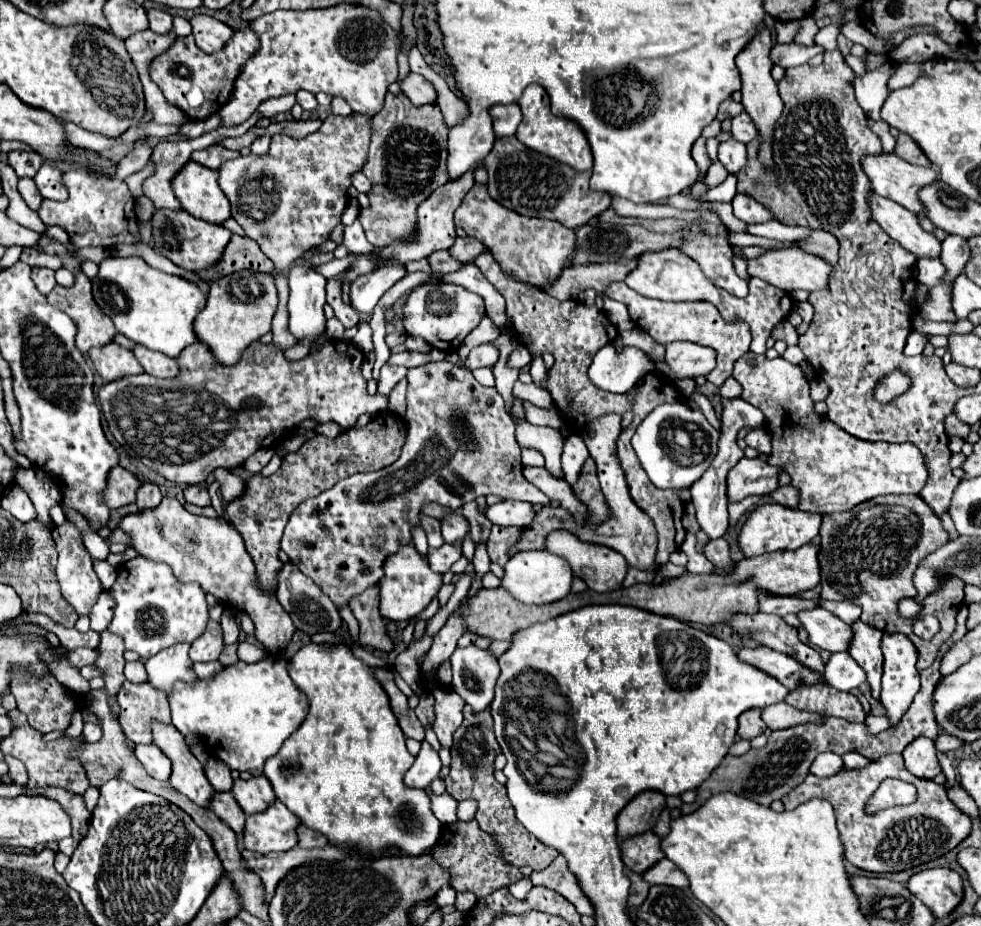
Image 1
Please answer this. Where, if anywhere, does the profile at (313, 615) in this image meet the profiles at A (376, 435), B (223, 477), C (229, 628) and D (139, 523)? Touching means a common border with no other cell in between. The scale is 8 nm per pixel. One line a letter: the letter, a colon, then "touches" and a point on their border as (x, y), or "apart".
A: touches (275, 578)
B: apart
C: apart
D: touches (285, 610)

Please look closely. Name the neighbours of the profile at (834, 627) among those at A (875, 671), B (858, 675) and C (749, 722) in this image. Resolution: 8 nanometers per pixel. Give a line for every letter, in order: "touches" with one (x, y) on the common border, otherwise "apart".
A: touches (850, 638)
B: touches (838, 651)
C: apart

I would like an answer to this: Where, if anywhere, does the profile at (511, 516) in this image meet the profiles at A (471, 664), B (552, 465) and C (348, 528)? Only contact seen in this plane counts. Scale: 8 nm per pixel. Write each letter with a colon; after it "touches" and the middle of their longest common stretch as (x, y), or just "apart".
A: apart
B: apart
C: touches (521, 500)

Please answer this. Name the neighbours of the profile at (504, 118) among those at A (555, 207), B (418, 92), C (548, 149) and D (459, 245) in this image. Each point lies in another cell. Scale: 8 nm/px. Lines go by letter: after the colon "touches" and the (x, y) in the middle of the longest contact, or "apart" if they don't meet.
A: touches (505, 136)
B: apart
C: touches (521, 119)
D: apart

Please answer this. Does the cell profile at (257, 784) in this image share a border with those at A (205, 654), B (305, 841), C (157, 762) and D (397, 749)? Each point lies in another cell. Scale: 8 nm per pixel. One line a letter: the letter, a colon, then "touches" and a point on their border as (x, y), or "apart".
A: apart
B: apart
C: apart
D: touches (270, 784)

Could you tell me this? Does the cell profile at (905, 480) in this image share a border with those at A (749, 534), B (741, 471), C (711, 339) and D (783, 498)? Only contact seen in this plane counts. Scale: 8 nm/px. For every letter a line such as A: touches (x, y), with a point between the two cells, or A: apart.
A: touches (809, 510)
B: touches (773, 465)
C: touches (736, 360)
D: touches (799, 493)

